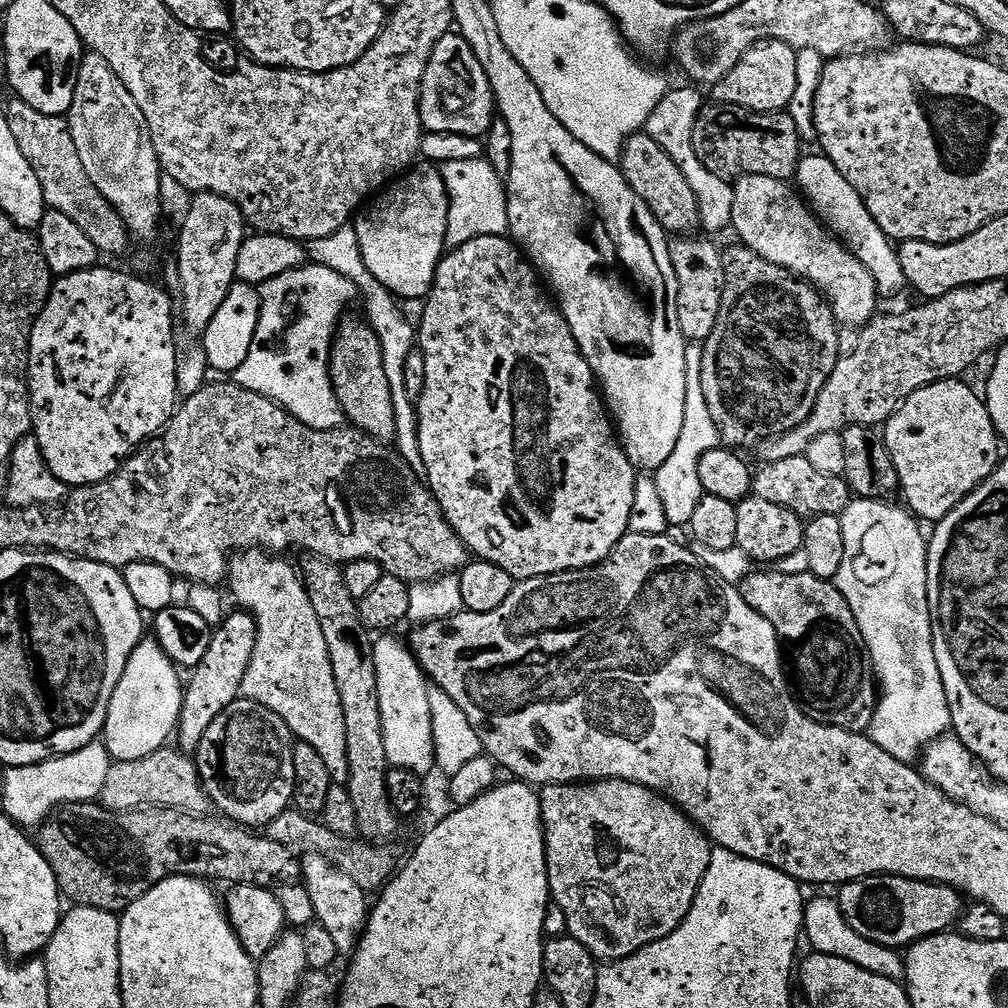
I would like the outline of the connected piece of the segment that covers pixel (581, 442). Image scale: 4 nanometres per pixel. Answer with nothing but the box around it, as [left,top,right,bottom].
[418,235,638,582]

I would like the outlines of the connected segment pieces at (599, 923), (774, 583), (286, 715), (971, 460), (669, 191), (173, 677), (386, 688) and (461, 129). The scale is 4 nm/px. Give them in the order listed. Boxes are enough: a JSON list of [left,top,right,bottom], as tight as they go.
[[539,780,713,962],[738,570,878,733],[226,546,348,782],[883,379,1002,522],[618,131,701,234],[102,638,185,761],[372,634,437,778],[420,34,496,138]]

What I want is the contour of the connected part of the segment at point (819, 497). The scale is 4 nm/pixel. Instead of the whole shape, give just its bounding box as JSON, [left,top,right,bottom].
[752,456,854,518]

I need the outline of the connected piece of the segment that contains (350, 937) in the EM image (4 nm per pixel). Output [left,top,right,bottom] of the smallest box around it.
[302,852,369,957]

